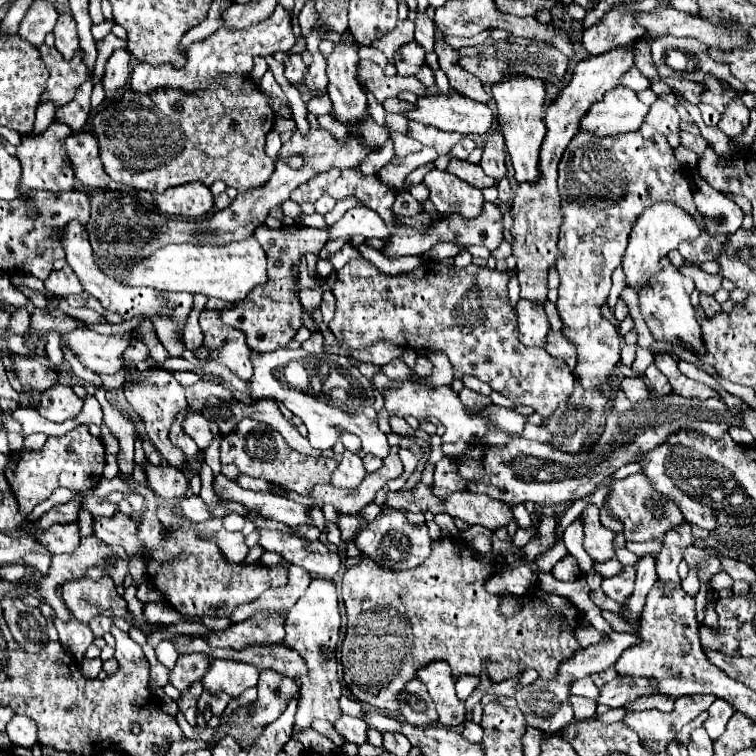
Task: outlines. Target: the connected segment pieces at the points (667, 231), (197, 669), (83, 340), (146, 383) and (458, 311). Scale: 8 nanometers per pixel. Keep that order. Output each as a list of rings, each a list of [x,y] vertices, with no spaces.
[[[658,203],[644,209],[644,213],[638,217],[630,233],[630,241],[620,263],[626,275],[626,287],[632,287],[634,291],[642,291],[648,285],[650,277],[654,277],[662,269],[660,259],[666,257],[672,249],[678,249],[680,241],[694,239],[694,237],[698,237],[698,225],[694,225],[694,221],[690,221],[690,217],[686,217],[686,213],[682,213],[682,209],[678,209],[676,205]]]
[[[192,653],[192,655],[178,655],[178,661],[174,669],[170,671],[170,683],[180,691],[186,693],[192,683],[200,681],[210,667],[210,659],[202,653]]]
[[[78,329],[62,335],[78,359],[94,373],[118,373],[122,369],[124,349],[138,341],[138,331],[130,329],[118,335],[100,335],[92,329]]]
[[[156,369],[144,371],[144,373],[140,373],[140,371],[128,373],[126,381],[132,381],[134,385],[124,387],[124,395],[130,401],[130,405],[134,407],[134,411],[140,415],[148,439],[156,445],[156,449],[160,451],[160,455],[166,459],[168,465],[184,469],[186,467],[186,457],[184,457],[184,453],[178,447],[174,447],[170,443],[170,437],[168,437],[172,421],[174,421],[174,415],[188,405],[186,397],[184,397],[184,387],[168,371],[156,371]]]
[[[358,257],[348,261],[340,271],[334,271],[336,283],[332,293],[336,297],[336,315],[328,325],[334,337],[350,349],[364,349],[380,339],[392,341],[398,347],[440,351],[448,357],[456,371],[474,375],[488,383],[492,391],[508,397],[514,405],[532,407],[546,421],[556,407],[574,391],[574,377],[562,359],[544,355],[542,349],[526,347],[518,339],[516,311],[508,299],[508,273],[478,265],[456,267],[436,261],[424,261],[416,269],[400,275],[384,275],[370,261]]]

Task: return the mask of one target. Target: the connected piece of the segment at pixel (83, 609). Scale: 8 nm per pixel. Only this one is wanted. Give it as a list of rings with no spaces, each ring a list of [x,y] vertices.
[[[107,574],[98,581],[89,578],[66,582],[61,586],[61,596],[68,611],[82,623],[90,623],[90,619],[96,615],[106,615],[122,617],[146,635],[166,629],[166,625],[150,623],[148,619],[136,621],[134,615],[128,611],[128,603],[124,601],[124,597],[118,595],[113,579]]]

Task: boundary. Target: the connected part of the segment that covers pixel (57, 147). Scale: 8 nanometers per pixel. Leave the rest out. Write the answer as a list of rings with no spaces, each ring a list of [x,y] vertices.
[[[52,123],[44,133],[22,139],[20,147],[16,149],[16,159],[22,165],[22,179],[20,179],[20,187],[18,187],[20,199],[30,199],[30,193],[36,189],[50,191],[50,193],[64,193],[64,191],[76,189],[76,177],[74,177],[68,153],[64,149],[64,139],[68,135],[72,135],[72,133],[70,133],[70,129],[66,129],[66,125]]]

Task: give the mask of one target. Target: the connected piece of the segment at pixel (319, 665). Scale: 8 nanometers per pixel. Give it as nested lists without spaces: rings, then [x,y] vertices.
[[[316,577],[306,589],[304,597],[288,611],[286,619],[286,641],[284,645],[296,649],[308,665],[308,675],[300,677],[302,701],[298,701],[298,713],[294,723],[294,733],[302,733],[312,727],[314,719],[338,721],[342,711],[338,699],[342,695],[342,677],[338,673],[338,639],[340,639],[340,609],[338,593],[332,581]]]

